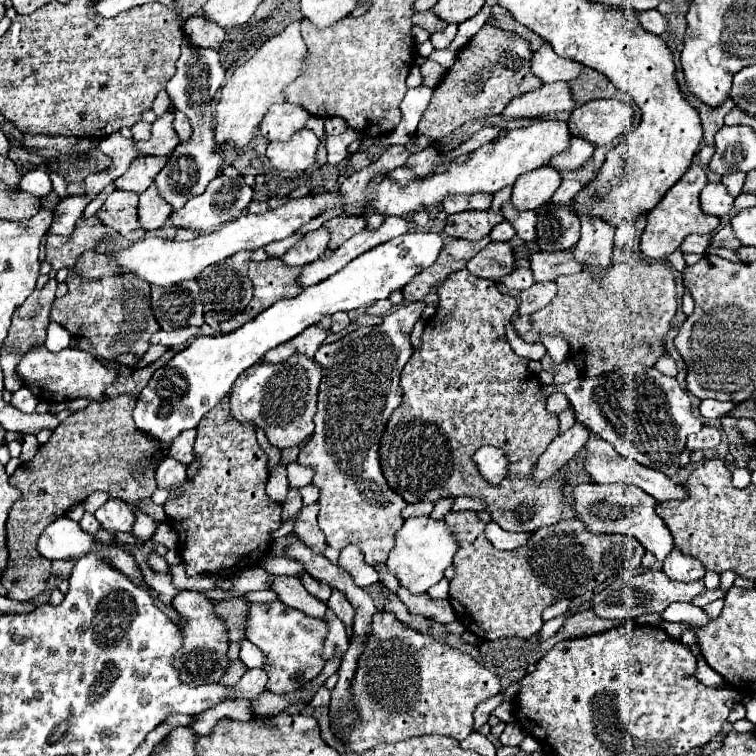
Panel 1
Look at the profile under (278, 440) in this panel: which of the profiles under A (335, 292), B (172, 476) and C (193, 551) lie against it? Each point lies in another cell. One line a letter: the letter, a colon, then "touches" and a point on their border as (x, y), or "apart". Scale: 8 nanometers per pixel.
A: touches (241, 374)
B: apart
C: touches (236, 417)

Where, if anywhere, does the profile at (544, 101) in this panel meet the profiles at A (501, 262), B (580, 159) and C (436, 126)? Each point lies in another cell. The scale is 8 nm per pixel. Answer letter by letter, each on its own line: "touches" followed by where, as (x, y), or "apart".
A: apart
B: apart
C: touches (519, 95)

